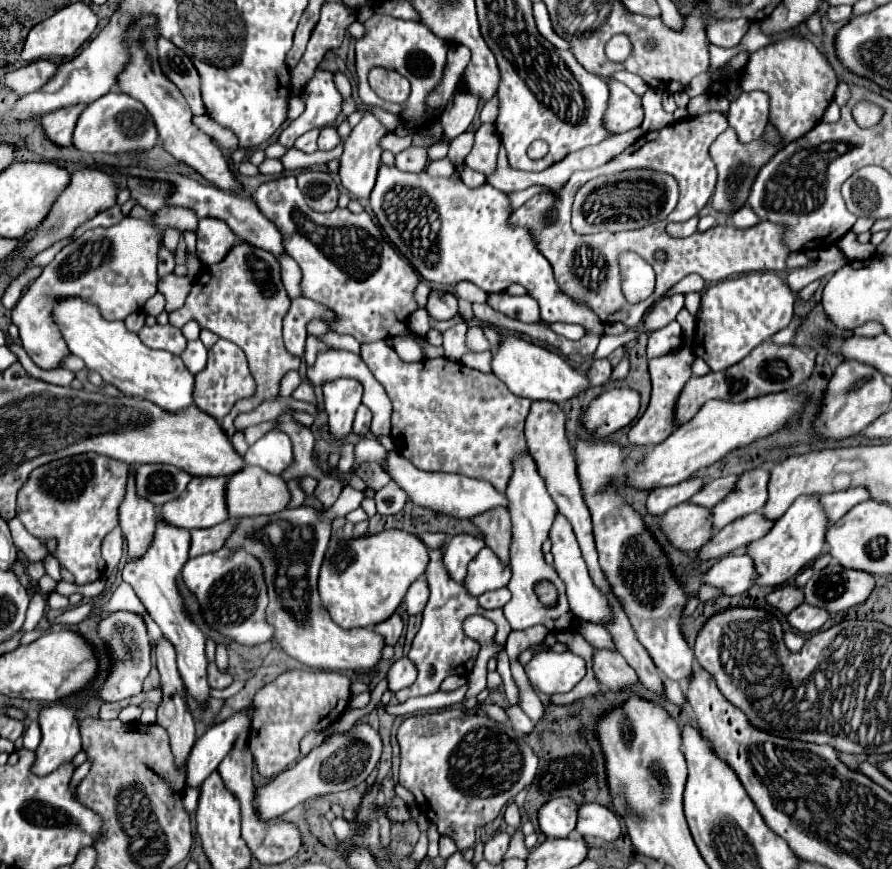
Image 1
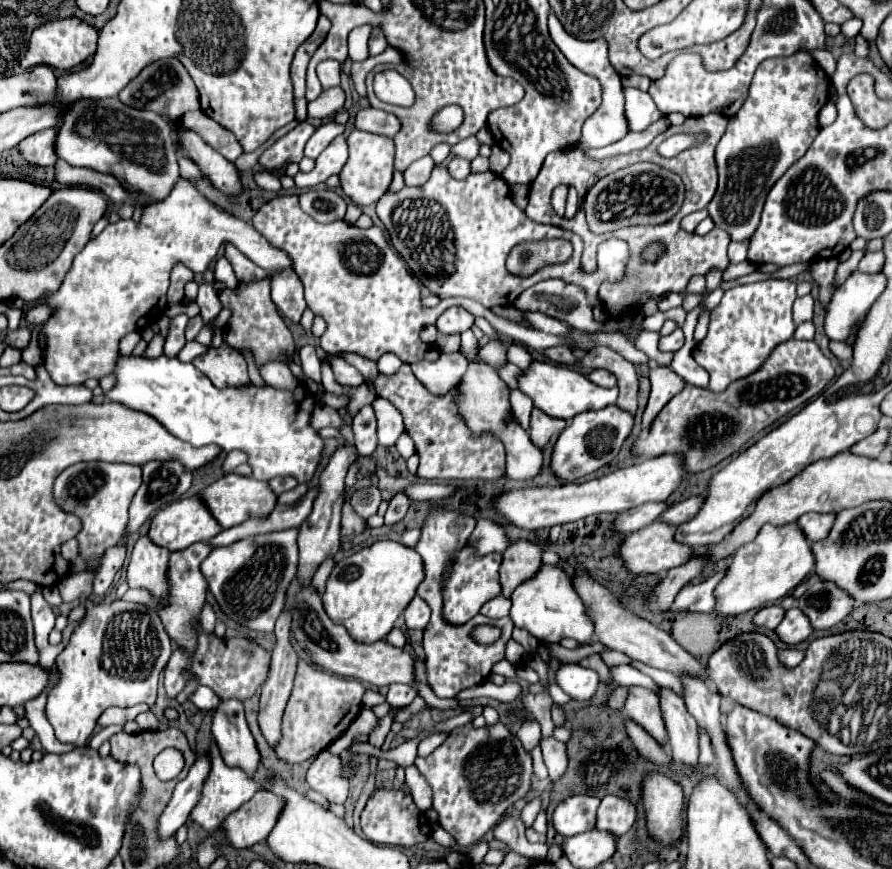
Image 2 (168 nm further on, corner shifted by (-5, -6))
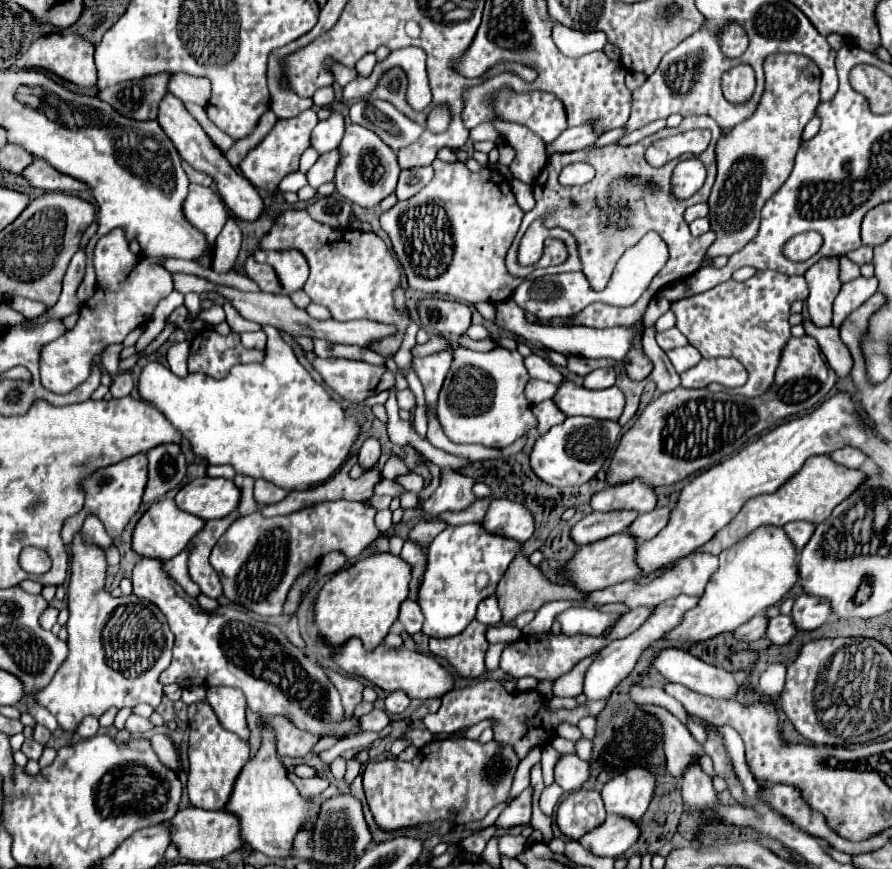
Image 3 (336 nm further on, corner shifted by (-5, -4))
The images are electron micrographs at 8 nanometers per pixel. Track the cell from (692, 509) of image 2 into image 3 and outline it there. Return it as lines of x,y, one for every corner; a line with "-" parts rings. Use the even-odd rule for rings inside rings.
668,507
654,509
646,515
638,515
636,521
626,529
626,533
630,537
634,537
636,541
648,541
666,527
668,519
670,519
670,509

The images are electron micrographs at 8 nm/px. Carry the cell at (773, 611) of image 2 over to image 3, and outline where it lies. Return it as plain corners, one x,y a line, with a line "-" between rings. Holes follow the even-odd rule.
764,615
752,617
752,619
746,621
740,629
734,631
734,639
740,639
740,641
746,641
746,643
752,643
752,641
760,639
760,637
766,633
766,625
768,625
768,619
766,619

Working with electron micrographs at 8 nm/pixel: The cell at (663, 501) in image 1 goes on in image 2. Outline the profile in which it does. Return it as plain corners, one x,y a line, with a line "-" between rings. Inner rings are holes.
660,501
660,503
644,503
644,505
638,505
630,511
624,511
618,515
618,519
614,521
614,527
622,533
634,533
650,523
654,523
670,505
666,501

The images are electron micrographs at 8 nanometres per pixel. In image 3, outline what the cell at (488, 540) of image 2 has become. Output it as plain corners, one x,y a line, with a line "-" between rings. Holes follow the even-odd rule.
492,499
482,525
492,533
514,537
516,541
528,541
534,533
534,515
518,501

